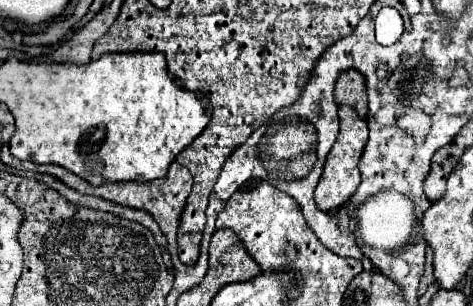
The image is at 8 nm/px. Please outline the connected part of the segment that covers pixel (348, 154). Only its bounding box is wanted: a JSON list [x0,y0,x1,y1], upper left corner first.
[315,106,369,212]

